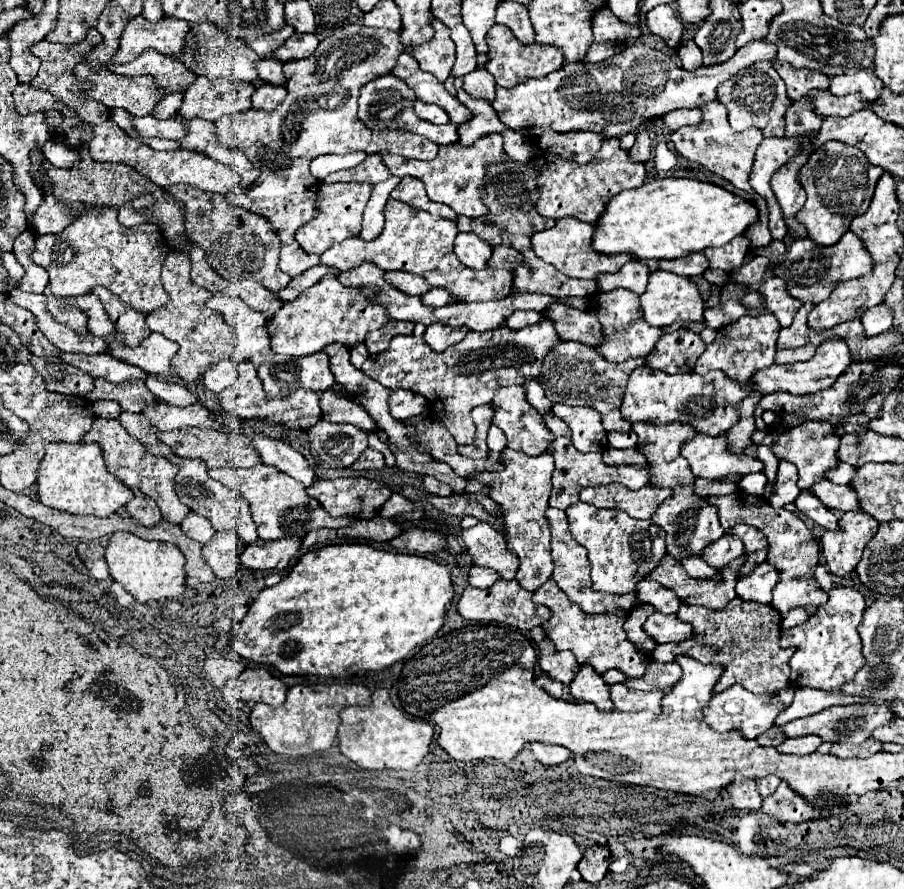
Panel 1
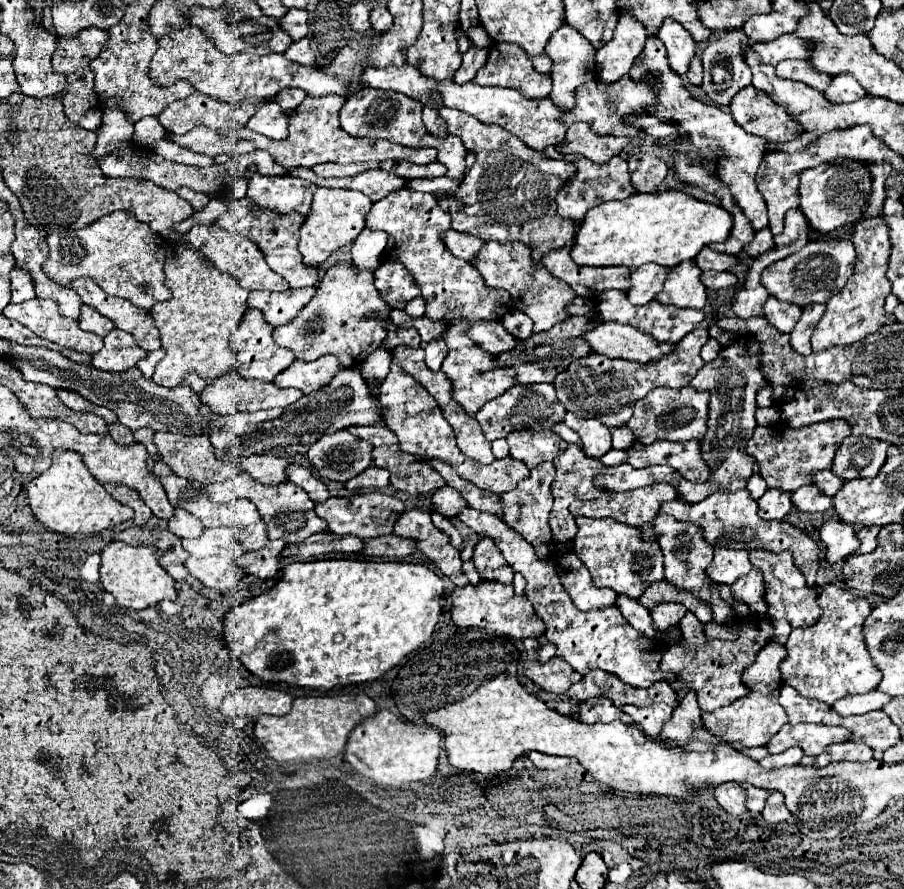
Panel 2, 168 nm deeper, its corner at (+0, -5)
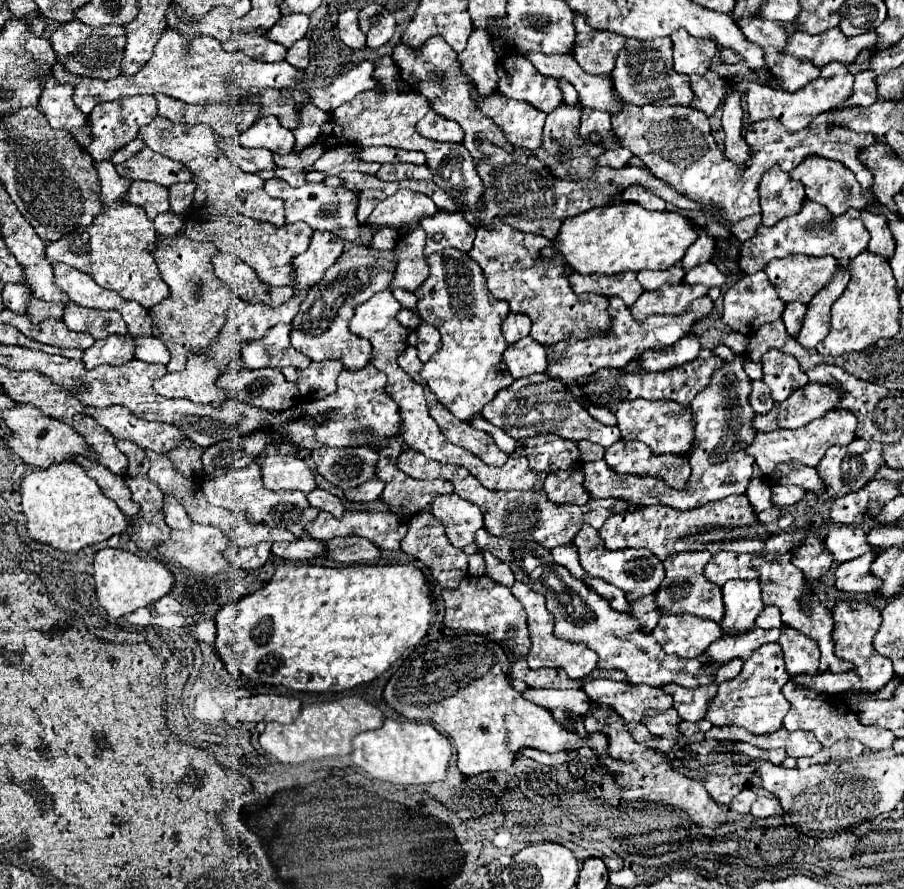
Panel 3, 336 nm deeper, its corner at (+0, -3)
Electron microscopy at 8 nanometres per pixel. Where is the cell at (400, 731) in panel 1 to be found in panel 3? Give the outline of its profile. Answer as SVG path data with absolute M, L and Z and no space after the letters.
M385 718L382 728L358 734L352 740L352 762L370 776L390 784L430 784L446 776L452 754L450 740L426 722Z

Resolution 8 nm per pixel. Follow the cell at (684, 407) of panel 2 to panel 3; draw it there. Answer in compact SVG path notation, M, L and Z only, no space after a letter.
M632 400L624 402L616 408L616 418L618 418L618 428L622 432L624 440L640 440L650 446L654 454L680 454L688 452L692 448L694 440L694 426L692 424L692 406L684 408L682 404L676 404L676 400L658 400L658 402L648 402L648 400Z

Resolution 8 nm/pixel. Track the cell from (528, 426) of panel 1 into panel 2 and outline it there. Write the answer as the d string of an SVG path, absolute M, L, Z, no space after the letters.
M518 430L508 434L506 440L510 446L510 456L526 462L528 468L538 466L540 462L552 462L568 446L558 434L550 430Z

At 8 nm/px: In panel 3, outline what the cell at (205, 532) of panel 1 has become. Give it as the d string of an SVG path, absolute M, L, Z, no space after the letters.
M164 496L164 514L166 514L166 524L170 528L184 530L184 528L190 528L194 524L190 520L190 516L186 516L186 510L182 508L182 504L172 496Z

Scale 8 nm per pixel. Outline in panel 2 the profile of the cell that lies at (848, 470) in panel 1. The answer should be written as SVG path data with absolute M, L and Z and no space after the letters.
M820 470L820 472L814 472L814 486L822 494L832 498L844 486L844 480L836 478L836 474L832 474L832 470Z

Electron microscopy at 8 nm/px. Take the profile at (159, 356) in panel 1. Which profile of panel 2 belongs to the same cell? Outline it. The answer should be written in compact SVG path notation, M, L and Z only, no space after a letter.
M114 328L108 336L104 336L104 348L92 356L92 366L108 372L122 372L134 368L146 352L134 342L130 334Z

